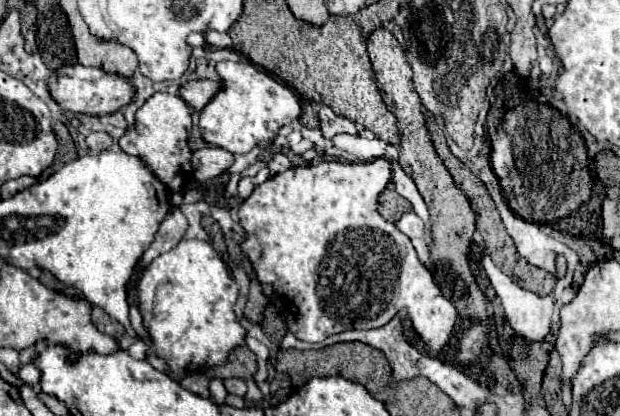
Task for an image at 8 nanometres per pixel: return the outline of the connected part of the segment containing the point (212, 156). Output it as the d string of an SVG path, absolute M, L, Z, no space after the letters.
M202 148L192 152L192 170L198 182L212 180L234 164L234 156L222 148Z

